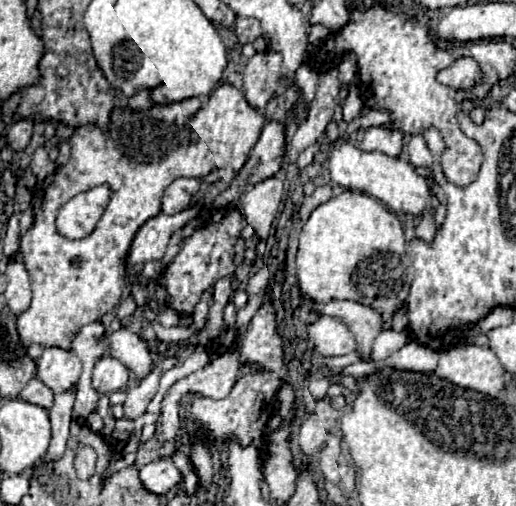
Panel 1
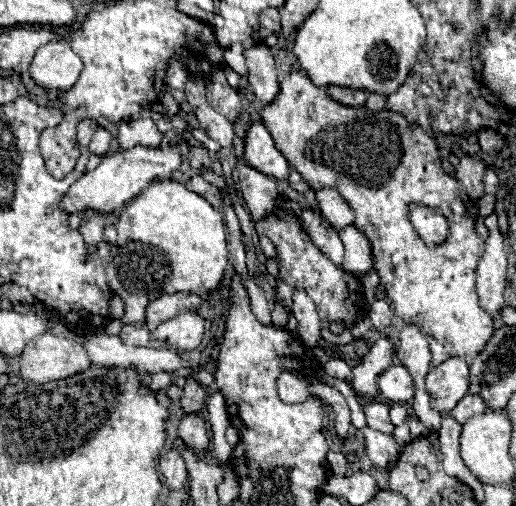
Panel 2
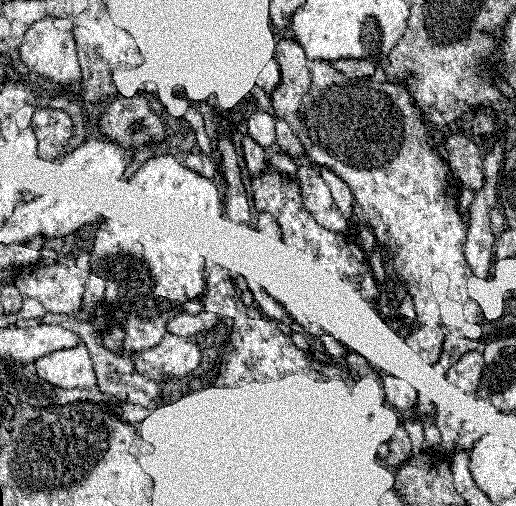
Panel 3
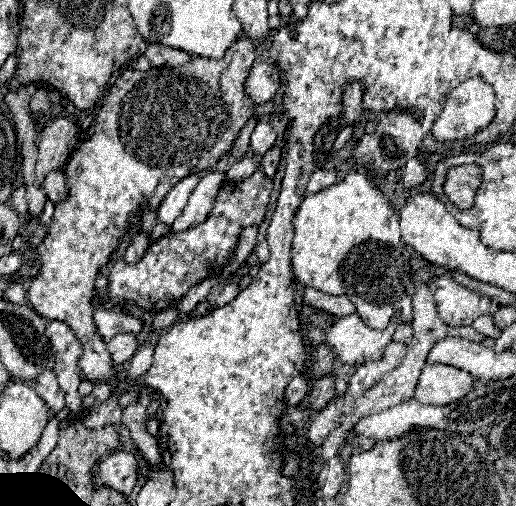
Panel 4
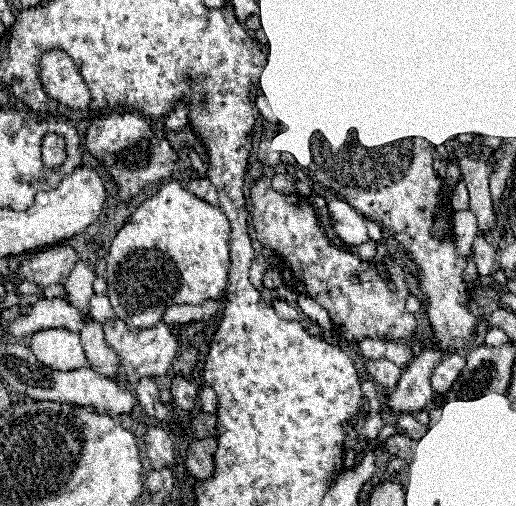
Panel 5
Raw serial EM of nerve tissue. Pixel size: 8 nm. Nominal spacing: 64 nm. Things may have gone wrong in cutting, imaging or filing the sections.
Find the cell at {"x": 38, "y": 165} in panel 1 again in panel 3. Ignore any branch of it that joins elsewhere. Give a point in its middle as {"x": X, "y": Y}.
{"x": 465, "y": 161}

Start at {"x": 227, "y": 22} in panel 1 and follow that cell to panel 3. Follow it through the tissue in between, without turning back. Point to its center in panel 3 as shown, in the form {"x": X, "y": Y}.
{"x": 285, "y": 0}

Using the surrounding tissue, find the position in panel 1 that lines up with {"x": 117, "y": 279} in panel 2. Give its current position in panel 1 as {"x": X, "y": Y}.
{"x": 403, "y": 289}

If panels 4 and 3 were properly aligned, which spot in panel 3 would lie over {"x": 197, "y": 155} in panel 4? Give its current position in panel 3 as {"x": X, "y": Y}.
{"x": 326, "y": 152}

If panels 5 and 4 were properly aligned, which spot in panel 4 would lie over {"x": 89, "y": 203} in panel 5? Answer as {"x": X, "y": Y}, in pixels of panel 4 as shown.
{"x": 425, "y": 234}

